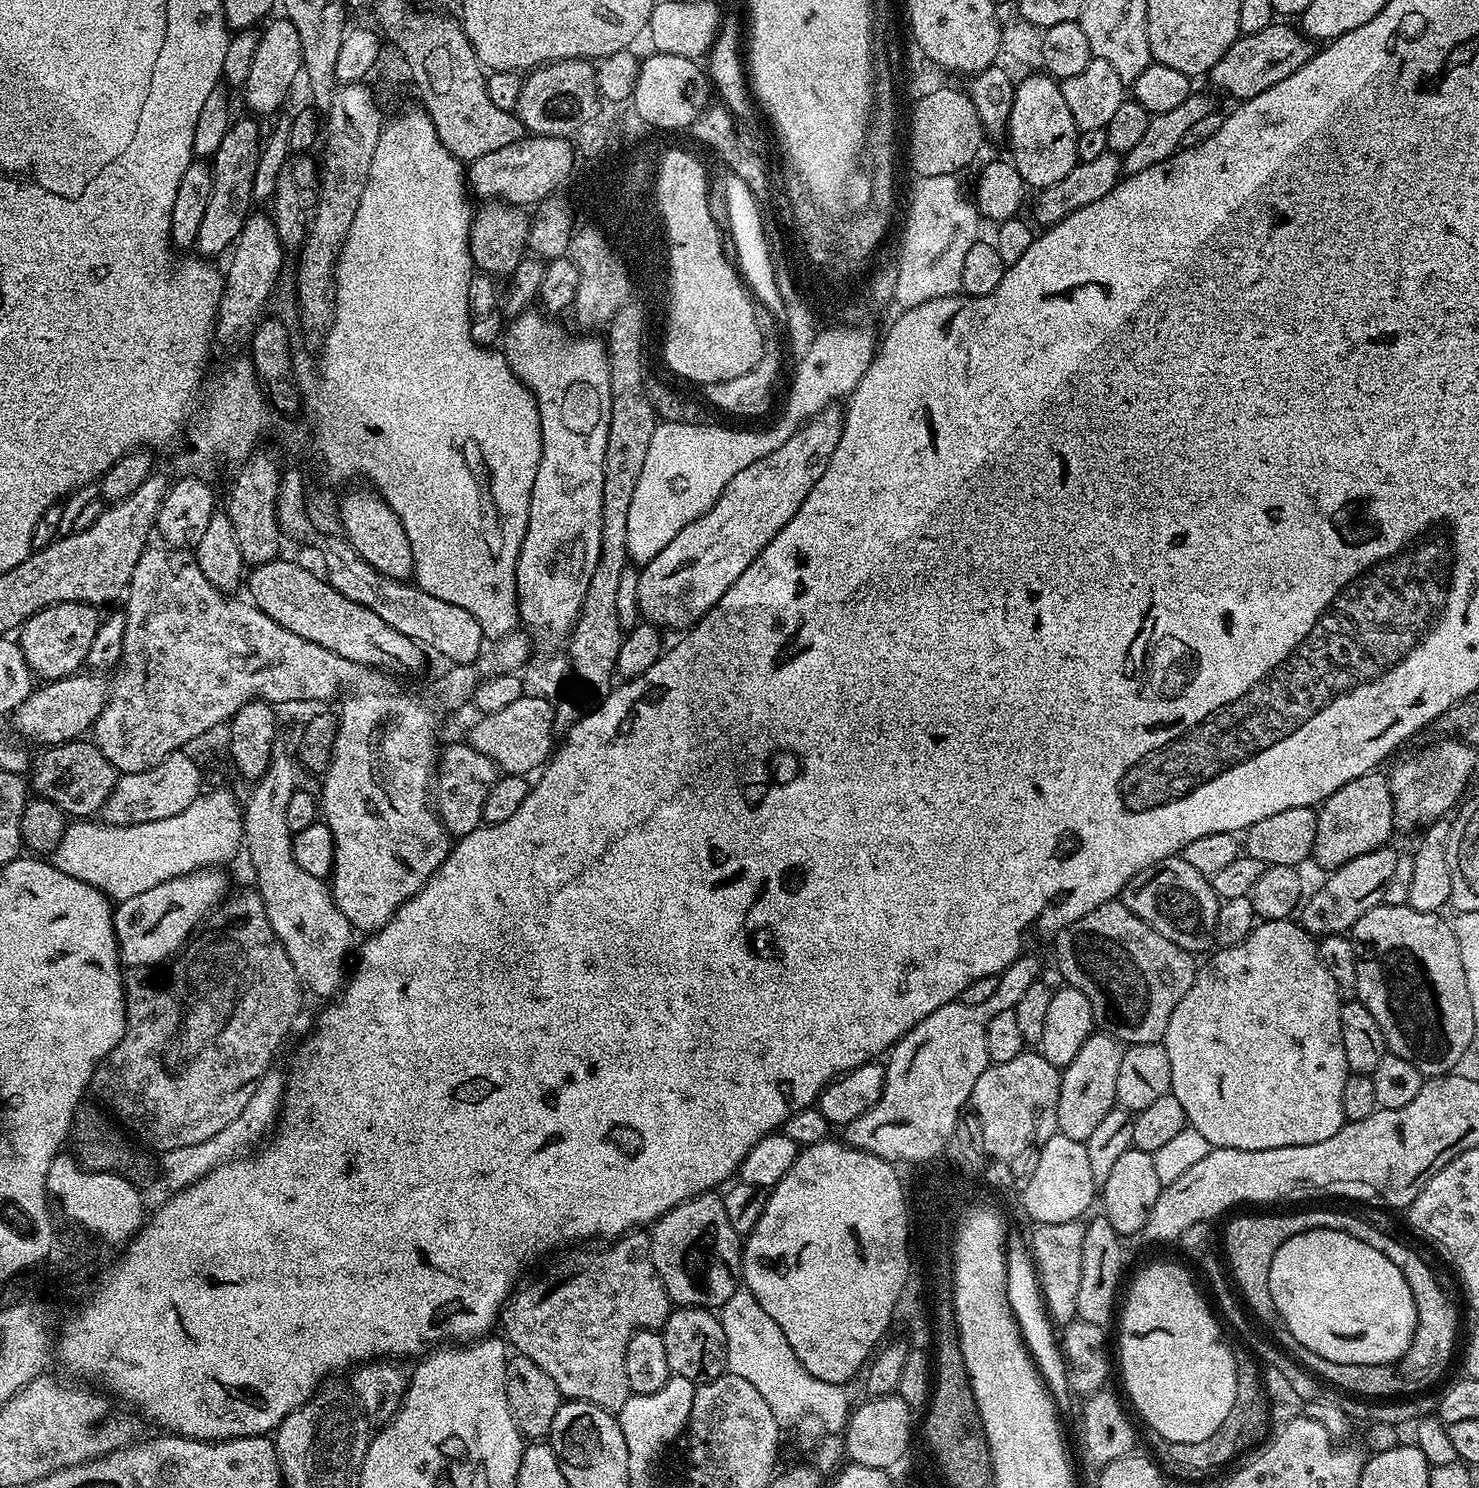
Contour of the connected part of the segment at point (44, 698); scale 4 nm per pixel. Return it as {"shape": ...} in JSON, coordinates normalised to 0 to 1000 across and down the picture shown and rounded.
{"shape":[[[57,454],[43,454],[41,457],[34,457],[22,462],[20,469],[18,469],[18,472],[15,472],[15,474],[12,474],[11,478],[7,479],[7,485],[8,484],[11,492],[10,494],[17,495],[14,496],[17,498],[22,497],[23,499],[27,500],[26,501],[44,500],[46,497],[56,495],[57,491],[59,489],[60,491],[64,487],[73,472],[74,462],[74,458],[68,455],[70,454]]]}

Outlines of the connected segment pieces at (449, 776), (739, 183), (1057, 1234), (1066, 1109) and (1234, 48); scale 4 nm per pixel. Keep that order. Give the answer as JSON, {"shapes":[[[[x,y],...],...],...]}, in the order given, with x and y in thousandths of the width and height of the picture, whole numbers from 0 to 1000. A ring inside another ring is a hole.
{"shapes":[[[[312,499],[308,500],[302,500],[299,503],[299,510],[296,513],[296,524],[297,522],[297,530],[293,532],[293,543],[296,546],[300,557],[306,563],[310,563],[318,560],[322,556],[325,556],[327,548],[326,542],[329,539],[329,534],[331,534],[331,528],[337,524],[337,517],[335,513],[327,507],[323,507],[323,504],[319,503],[318,499]]],[[[491,116],[488,120],[488,132],[491,137],[491,147],[492,148],[492,153],[494,159],[496,164],[498,169],[498,176],[499,181],[505,191],[506,196],[510,199],[513,205],[517,209],[522,212],[523,210],[529,210],[526,197],[523,195],[522,191],[522,183],[521,179],[524,178],[523,172],[521,172],[519,167],[519,161],[517,155],[517,149],[515,148],[515,140],[509,132],[509,129],[502,120],[498,118]]],[[[730,820],[704,823],[696,831],[696,839],[705,866],[706,875],[709,884],[715,890],[723,890],[728,886],[729,862],[732,859],[732,829],[733,823]]],[[[740,695],[729,706],[729,711],[719,718],[715,735],[715,751],[714,757],[716,763],[734,767],[744,756],[745,751],[755,744],[756,716],[759,714],[760,704],[752,696]]],[[[861,15],[856,17],[856,20],[851,20],[851,23],[839,24],[815,49],[816,53],[819,53],[824,61],[834,65],[834,68],[840,69],[848,67],[859,58],[872,52],[875,47],[883,44],[884,40],[888,37],[888,30],[878,18],[874,17],[873,19],[871,16],[873,15]]]]}

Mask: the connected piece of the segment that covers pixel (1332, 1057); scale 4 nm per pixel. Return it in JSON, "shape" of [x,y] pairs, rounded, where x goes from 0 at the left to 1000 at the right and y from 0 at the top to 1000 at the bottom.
{"shape":[[[874,617],[856,618],[850,620],[840,634],[833,637],[820,639],[817,644],[815,648],[813,646],[811,649],[807,663],[802,665],[802,671],[799,671],[796,676],[794,676],[794,681],[791,681],[791,690],[786,700],[788,709],[791,711],[791,727],[792,728],[791,735],[796,738],[796,741],[799,743],[805,757],[810,759],[810,762],[813,762],[813,765],[815,765],[815,767],[819,772],[836,772],[843,774],[859,773],[867,770],[883,770],[888,767],[897,767],[897,765],[902,765],[902,762],[905,762],[905,759],[910,755],[907,746],[907,733],[910,731],[910,724],[913,722],[910,714],[910,706],[907,706],[907,687],[906,686],[907,667],[906,663],[902,660],[899,652],[897,652],[887,627]]]}

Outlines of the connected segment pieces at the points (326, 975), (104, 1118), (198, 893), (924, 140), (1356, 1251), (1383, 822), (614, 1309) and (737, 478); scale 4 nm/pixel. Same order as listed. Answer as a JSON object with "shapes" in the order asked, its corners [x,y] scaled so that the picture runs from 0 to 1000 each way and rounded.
{"shapes":[[[[189,504],[185,505],[181,516],[170,528],[170,533],[168,538],[164,538],[164,569],[166,574],[168,571],[168,578],[173,588],[172,596],[180,609],[180,617],[191,633],[193,641],[196,641],[196,647],[199,647],[199,652],[204,662],[214,669],[224,671],[234,661],[233,647],[235,645],[236,647],[239,639],[239,624],[234,614],[229,612],[224,596],[220,592],[212,590],[212,587],[207,587],[207,585],[199,579],[199,560],[196,555],[193,555],[193,544],[196,536],[201,532],[201,516],[198,509],[195,506],[195,508]]],[[[59,728],[59,733],[53,741],[51,748],[49,750],[49,759],[47,761],[48,776],[53,784],[61,788],[71,788],[82,790],[85,794],[91,796],[93,798],[99,799],[99,796],[106,794],[109,790],[108,778],[110,773],[108,769],[103,769],[103,766],[97,766],[68,734],[65,734],[65,728]]],[[[139,583],[115,590],[96,601],[80,606],[76,614],[76,622],[78,626],[82,646],[87,651],[108,649],[116,646],[133,626],[133,620],[152,604],[155,599],[153,597],[154,591],[149,585]]],[[[633,59],[616,73],[617,89],[614,91],[614,102],[617,104],[617,113],[620,119],[627,118],[649,117],[649,115],[663,102],[667,89],[659,74],[659,69],[654,61],[646,59]]],[[[889,825],[880,829],[875,829],[867,837],[864,837],[864,843],[861,843],[861,848],[859,848],[859,872],[861,872],[863,885],[868,887],[867,892],[883,907],[888,907],[891,913],[897,913],[899,915],[903,916],[926,916],[926,917],[942,917],[949,913],[951,906],[954,905],[954,900],[956,899],[957,882],[956,872],[954,871],[953,864],[951,864],[949,854],[945,853],[939,845],[934,841],[929,840],[928,837],[925,837],[922,835],[914,832],[913,829],[905,828],[905,827],[897,827],[896,825]]],[[[928,517],[910,526],[910,528],[902,531],[902,534],[892,541],[886,577],[895,585],[906,583],[918,577],[918,574],[936,569],[941,559],[943,559],[943,554],[938,523],[935,518]]],[[[437,827],[423,828],[412,836],[414,837],[402,842],[387,858],[383,858],[374,866],[355,862],[341,876],[337,890],[339,893],[341,892],[343,903],[346,905],[347,903],[351,911],[358,913],[364,921],[369,921],[369,923],[375,926],[375,931],[377,931],[381,941],[399,942],[407,945],[407,948],[419,950],[428,938],[426,929],[423,929],[423,905],[426,905],[426,899],[437,892],[448,893],[456,877],[448,864],[448,859],[445,859],[445,853],[442,853]]],[[[561,273],[556,275],[536,293],[531,294],[531,297],[529,297],[526,302],[516,306],[513,310],[507,310],[504,316],[499,316],[499,319],[496,319],[496,321],[491,324],[491,329],[488,329],[485,337],[480,340],[479,345],[475,348],[469,348],[467,353],[461,353],[461,356],[458,356],[456,361],[456,364],[453,364],[453,367],[450,367],[448,372],[445,372],[432,382],[433,408],[435,410],[441,408],[440,419],[449,421],[452,417],[453,421],[460,422],[459,423],[465,423],[471,419],[483,407],[485,402],[488,402],[488,399],[491,399],[491,397],[494,397],[494,394],[499,391],[502,383],[504,383],[504,380],[507,380],[507,378],[513,375],[513,372],[521,365],[523,359],[526,359],[526,356],[529,356],[529,353],[531,353],[531,351],[534,351],[537,345],[540,345],[540,340],[542,340],[550,324],[553,324],[553,321],[558,319],[561,308],[564,308],[564,302],[567,302],[571,284],[569,275],[565,274],[567,274]]]]}

